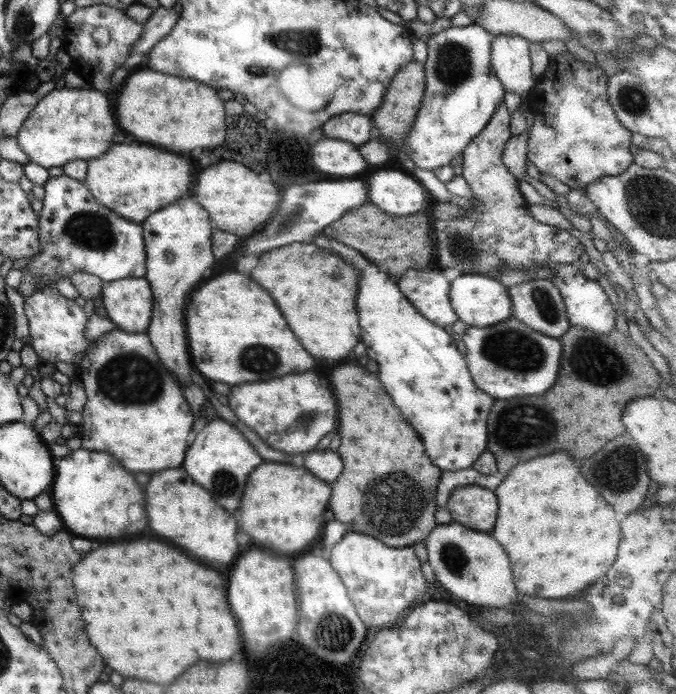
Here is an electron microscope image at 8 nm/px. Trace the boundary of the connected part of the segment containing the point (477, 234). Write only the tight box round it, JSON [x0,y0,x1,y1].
[432,99,585,278]

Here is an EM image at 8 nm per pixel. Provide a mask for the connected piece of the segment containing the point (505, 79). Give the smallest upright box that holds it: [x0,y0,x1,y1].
[490,34,536,99]

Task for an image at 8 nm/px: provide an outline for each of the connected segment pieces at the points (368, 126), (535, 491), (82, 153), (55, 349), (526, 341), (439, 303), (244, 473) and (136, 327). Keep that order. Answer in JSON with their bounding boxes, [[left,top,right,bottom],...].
[[320,112,375,147],[490,452,620,598],[15,86,115,169],[23,286,87,363],[462,318,559,400],[396,270,458,327],[181,419,263,514],[100,278,153,333]]

